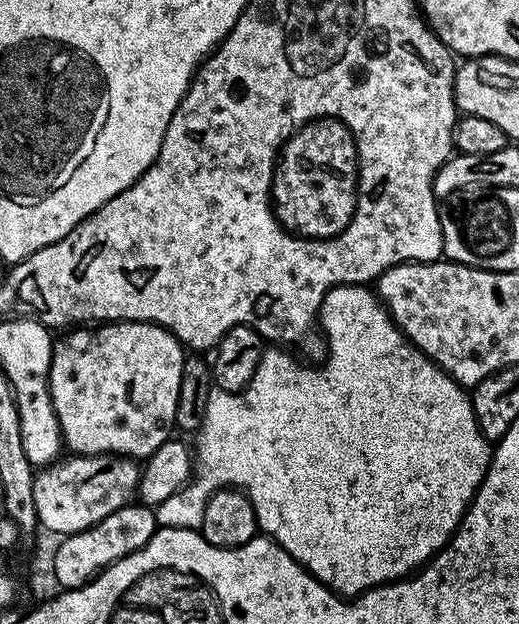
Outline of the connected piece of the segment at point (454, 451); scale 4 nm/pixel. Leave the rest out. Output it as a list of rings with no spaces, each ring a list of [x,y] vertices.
[[[338,284],[323,295],[317,324],[318,327],[323,327],[323,332],[327,335],[327,361],[320,368],[310,368],[309,365],[294,360],[287,353],[290,351],[271,346],[264,351],[257,366],[257,374],[253,374],[249,386],[245,386],[243,392],[226,392],[212,387],[207,413],[197,431],[199,445],[196,443],[193,448],[193,475],[186,488],[177,490],[177,494],[165,498],[165,502],[154,505],[155,523],[158,527],[202,529],[207,500],[221,488],[238,488],[247,493],[249,502],[253,502],[259,532],[279,543],[308,575],[315,577],[318,583],[336,594],[362,594],[368,588],[378,588],[410,577],[447,545],[467,513],[475,491],[487,477],[492,449],[479,428],[468,389],[458,384],[442,368],[438,368],[420,348],[404,336],[392,320],[386,304],[369,289],[370,287],[358,284]]]

